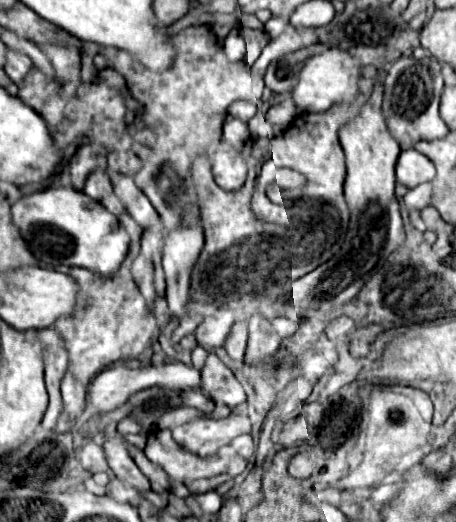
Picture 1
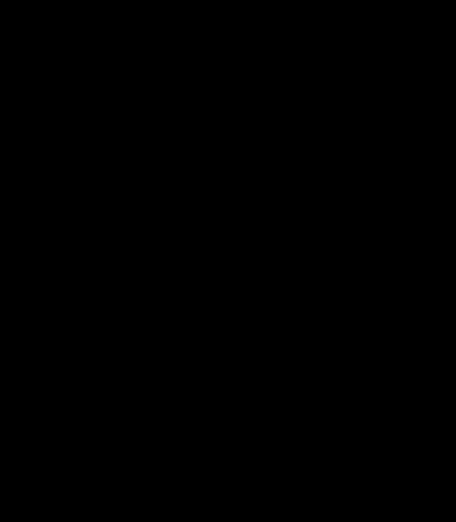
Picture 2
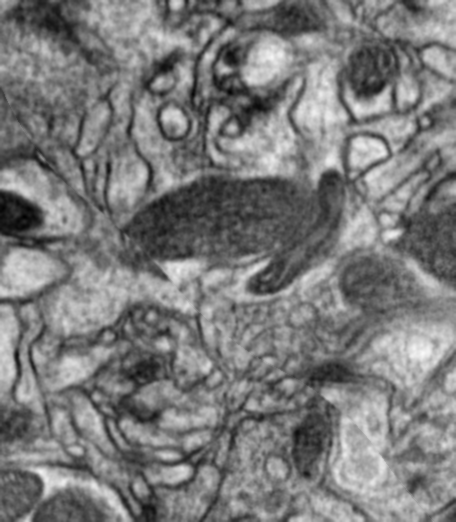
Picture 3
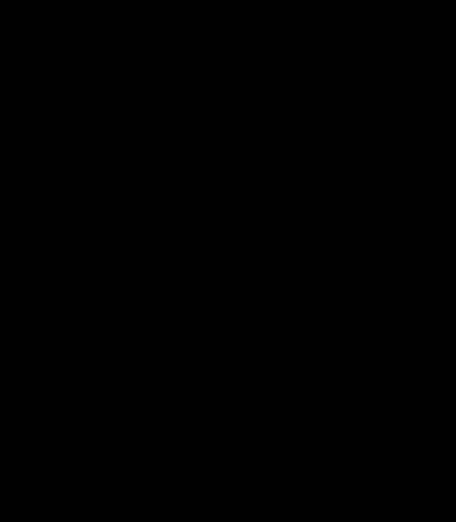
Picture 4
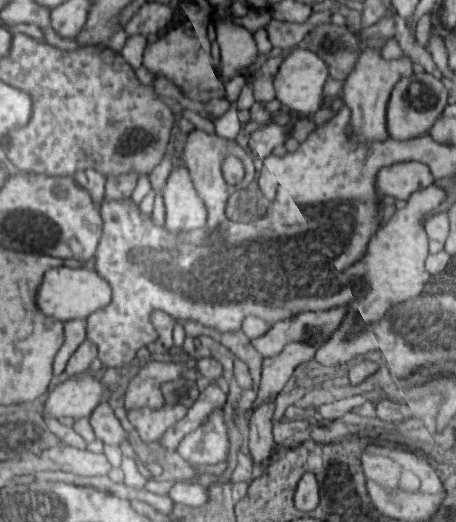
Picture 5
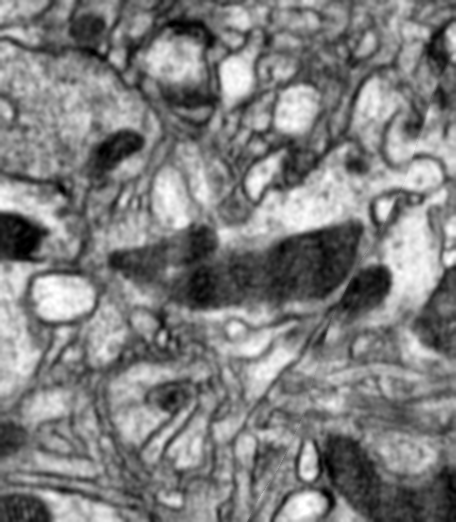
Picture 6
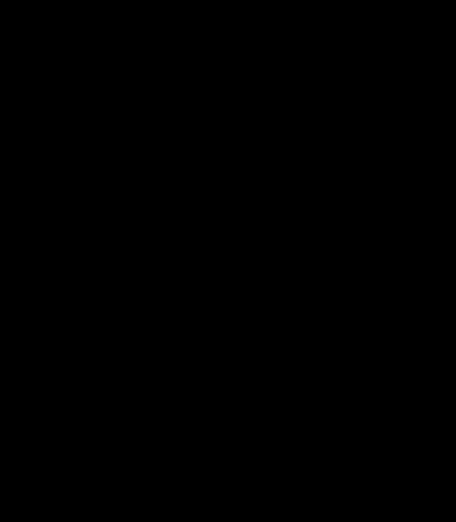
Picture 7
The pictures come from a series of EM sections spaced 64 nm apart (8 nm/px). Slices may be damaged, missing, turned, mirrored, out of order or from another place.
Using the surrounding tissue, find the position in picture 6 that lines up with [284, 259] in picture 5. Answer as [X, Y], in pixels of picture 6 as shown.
[269, 263]

